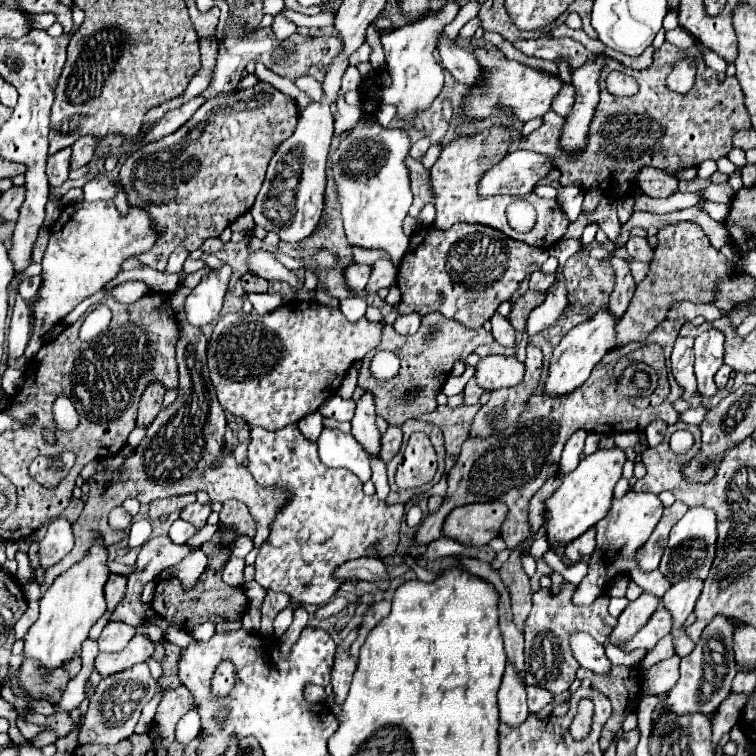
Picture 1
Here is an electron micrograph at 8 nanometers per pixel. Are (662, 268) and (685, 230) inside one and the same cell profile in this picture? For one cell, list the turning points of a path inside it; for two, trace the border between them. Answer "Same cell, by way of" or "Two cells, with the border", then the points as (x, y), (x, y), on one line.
Same cell, by way of (668, 261), (677, 238)

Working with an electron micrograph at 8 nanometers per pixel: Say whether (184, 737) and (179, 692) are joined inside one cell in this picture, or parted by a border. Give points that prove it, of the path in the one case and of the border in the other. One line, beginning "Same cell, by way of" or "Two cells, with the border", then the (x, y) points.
Two cells, with the border (176, 740), (175, 728), (177, 727), (179, 720), (185, 714), (187, 714), (187, 712), (192, 711)

